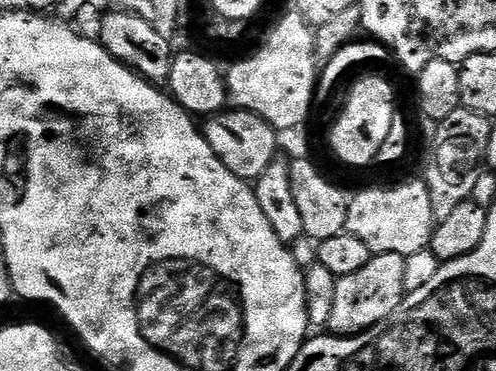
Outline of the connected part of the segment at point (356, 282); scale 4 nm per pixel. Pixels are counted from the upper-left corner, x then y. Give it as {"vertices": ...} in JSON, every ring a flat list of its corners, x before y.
{"vertices":[[380,253,371,256,370,261,360,271,353,275,344,275,336,283,336,295,332,298,332,319,328,329,331,334,339,337,354,337,358,333,365,333,382,321,387,321,398,310,398,304,404,296,405,257]]}

